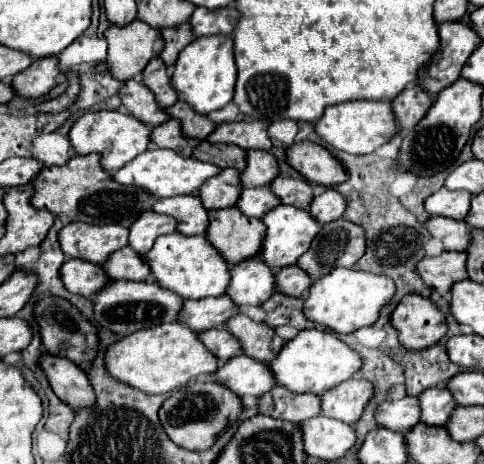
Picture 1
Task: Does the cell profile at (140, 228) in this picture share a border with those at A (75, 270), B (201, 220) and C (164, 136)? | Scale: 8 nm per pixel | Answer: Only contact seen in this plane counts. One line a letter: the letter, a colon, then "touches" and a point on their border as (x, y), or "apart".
A: apart
B: touches (167, 215)
C: apart

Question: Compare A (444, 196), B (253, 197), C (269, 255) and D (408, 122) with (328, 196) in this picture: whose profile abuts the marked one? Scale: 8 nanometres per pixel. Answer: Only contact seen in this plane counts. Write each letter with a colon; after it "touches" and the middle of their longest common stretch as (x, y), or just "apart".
A: apart
B: apart
C: touches (315, 217)
D: apart

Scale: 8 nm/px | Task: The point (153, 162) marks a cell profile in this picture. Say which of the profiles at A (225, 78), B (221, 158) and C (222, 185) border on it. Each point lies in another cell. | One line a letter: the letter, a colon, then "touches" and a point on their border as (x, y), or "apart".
A: apart
B: touches (207, 162)
C: touches (207, 180)

